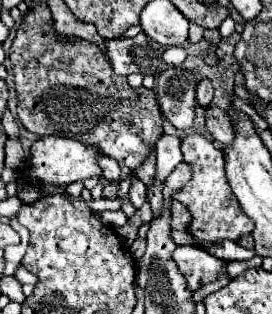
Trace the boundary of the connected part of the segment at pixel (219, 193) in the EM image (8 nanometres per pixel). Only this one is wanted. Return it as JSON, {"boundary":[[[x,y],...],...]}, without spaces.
{"boundary":[[[188,134],[186,138],[182,138],[182,154],[184,160],[192,164],[194,178],[174,198],[182,202],[192,214],[188,232],[198,240],[208,240],[208,242],[240,240],[244,234],[252,234],[254,224],[250,224],[248,216],[242,212],[242,208],[238,208],[238,200],[234,200],[234,194],[226,184],[222,152],[202,134]]]}

